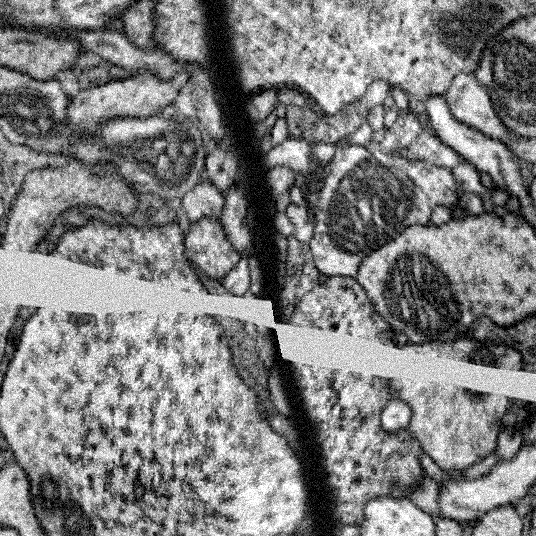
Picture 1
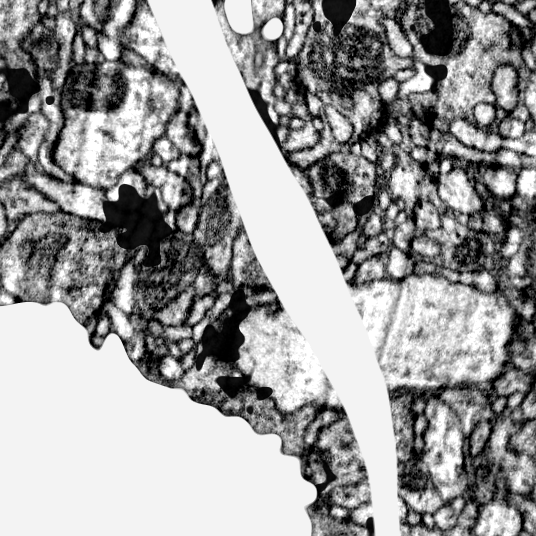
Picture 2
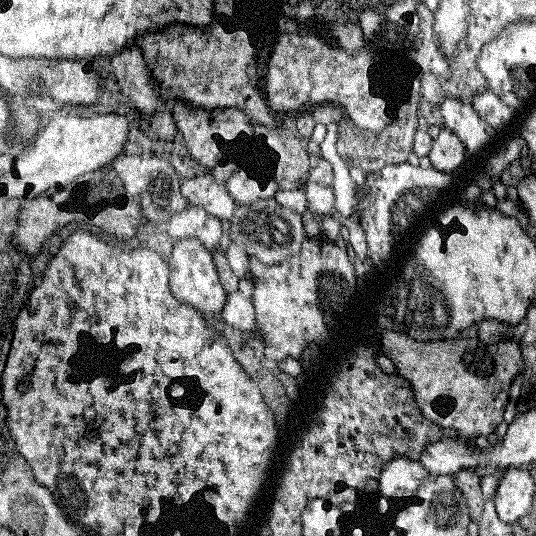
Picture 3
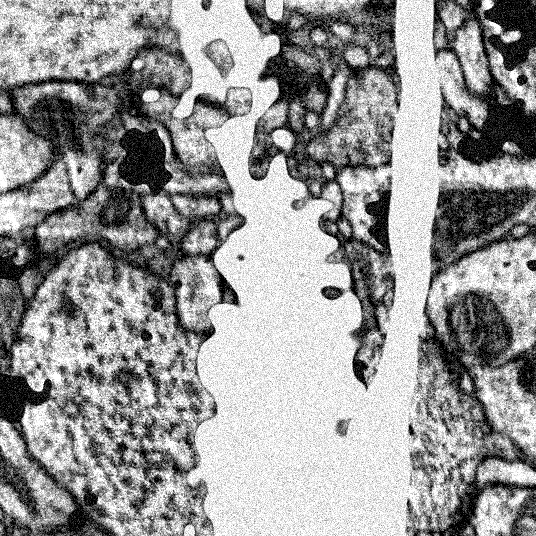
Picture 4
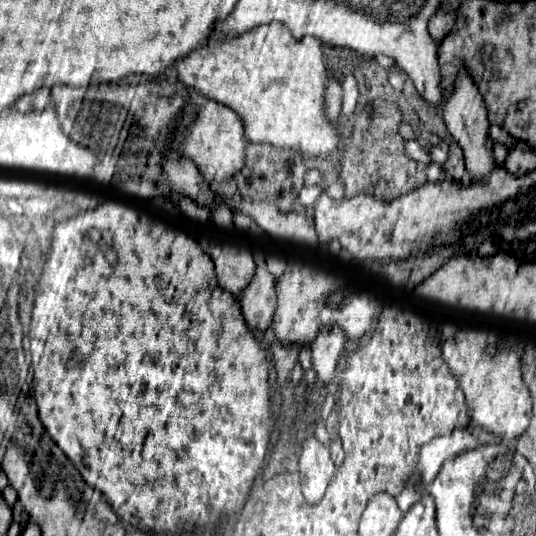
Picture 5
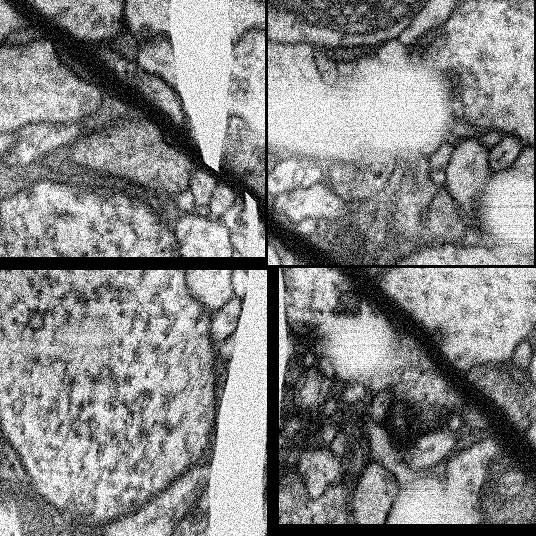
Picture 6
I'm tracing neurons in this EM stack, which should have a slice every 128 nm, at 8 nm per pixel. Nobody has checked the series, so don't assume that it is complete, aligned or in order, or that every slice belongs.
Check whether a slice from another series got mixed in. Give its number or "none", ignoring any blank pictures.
2

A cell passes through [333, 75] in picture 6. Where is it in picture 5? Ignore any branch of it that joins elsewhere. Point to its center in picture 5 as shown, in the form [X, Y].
[334, 91]

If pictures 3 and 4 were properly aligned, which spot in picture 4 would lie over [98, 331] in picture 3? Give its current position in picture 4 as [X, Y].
[98, 349]

